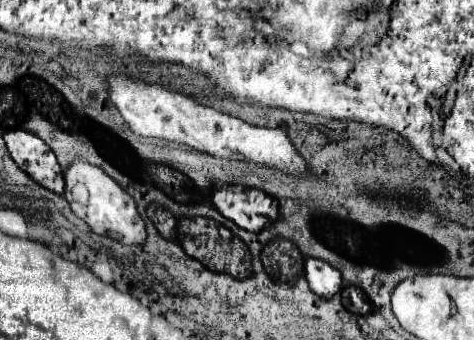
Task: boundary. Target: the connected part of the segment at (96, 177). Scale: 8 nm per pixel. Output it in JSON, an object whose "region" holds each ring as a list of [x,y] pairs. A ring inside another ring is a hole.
{"region":[[[75,161],[67,173],[65,173],[65,199],[71,205],[71,211],[83,219],[93,233],[111,237],[113,241],[119,241],[121,245],[141,245],[147,239],[145,221],[141,219],[137,205],[129,193],[121,189],[103,169]]]}

